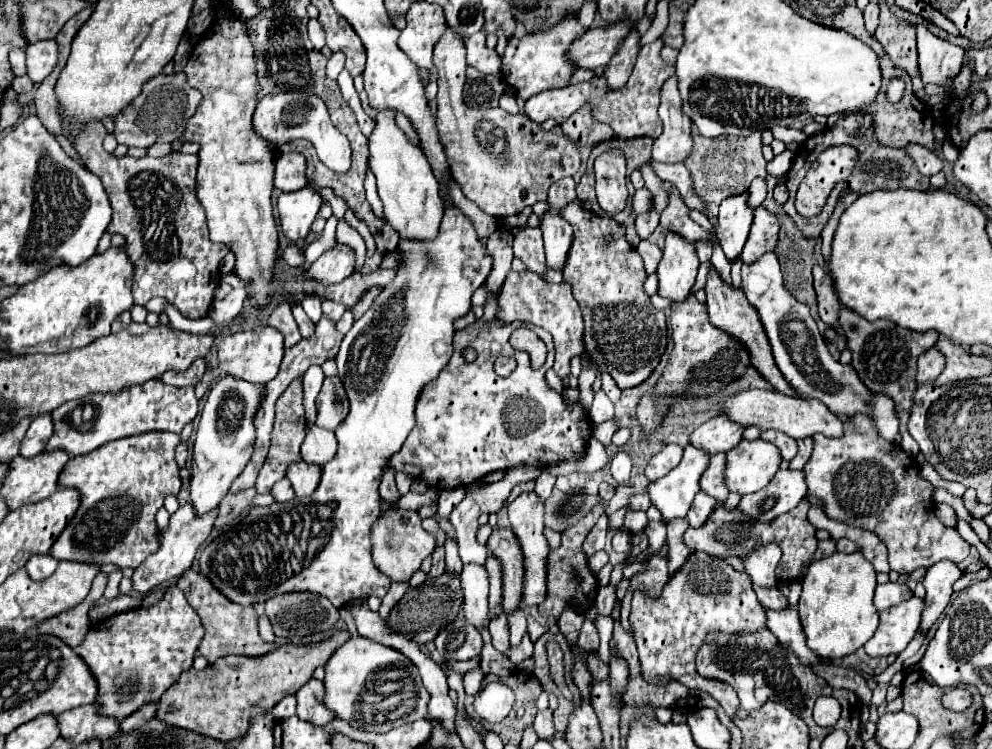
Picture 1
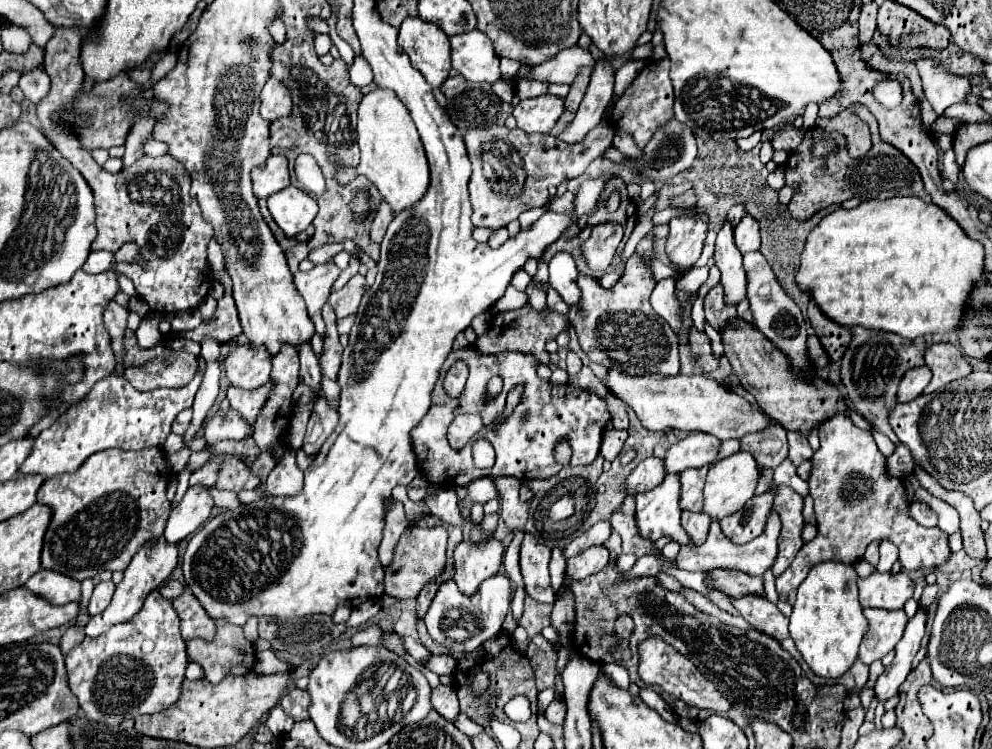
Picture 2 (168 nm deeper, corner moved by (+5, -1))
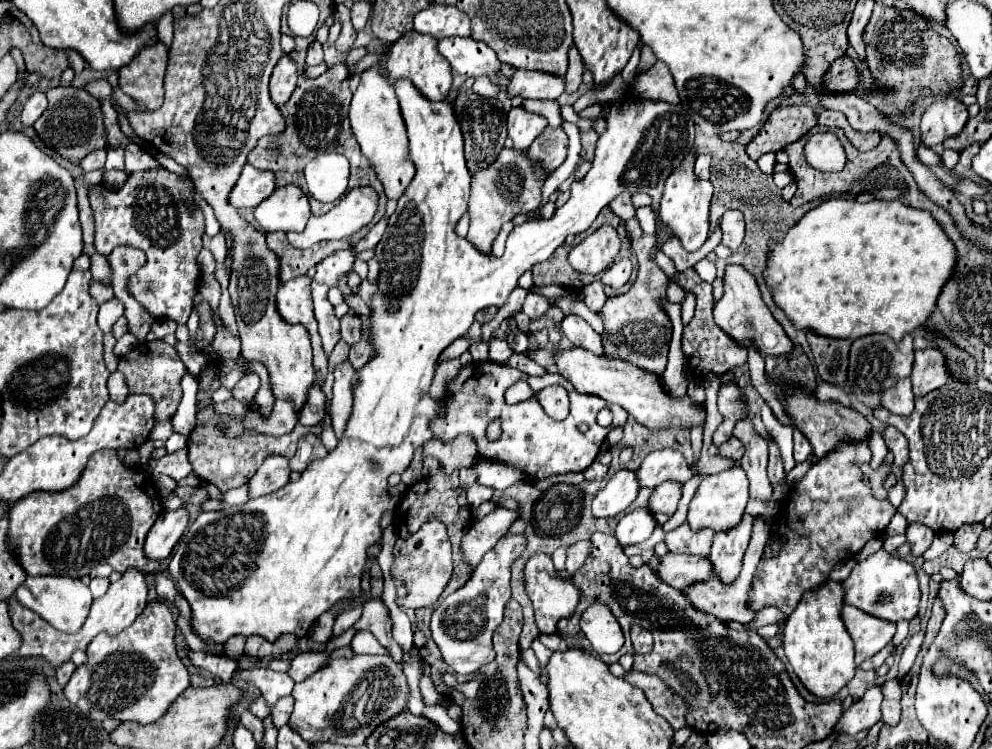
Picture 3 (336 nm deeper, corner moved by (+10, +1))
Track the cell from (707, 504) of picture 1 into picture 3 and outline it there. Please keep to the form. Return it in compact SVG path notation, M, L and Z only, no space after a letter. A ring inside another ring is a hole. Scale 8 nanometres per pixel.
M682 523L674 531L666 533L666 545L670 553L686 553L686 555L704 555L708 557L710 545L712 545L712 529L700 529L692 531L688 523Z

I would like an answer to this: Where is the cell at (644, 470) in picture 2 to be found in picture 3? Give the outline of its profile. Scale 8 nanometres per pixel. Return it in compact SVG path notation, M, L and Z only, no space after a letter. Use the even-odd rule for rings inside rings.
M616 471L604 489L600 489L592 501L592 513L596 517L616 517L624 513L640 491L636 471Z

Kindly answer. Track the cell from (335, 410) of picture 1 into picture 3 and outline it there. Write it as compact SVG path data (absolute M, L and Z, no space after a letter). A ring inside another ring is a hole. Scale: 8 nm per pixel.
M308 433L304 435L300 441L298 441L298 451L296 455L289 460L289 466L292 471L304 471L304 467L308 467L308 463L312 459L318 459L318 457L324 457L328 451L326 447L322 445L320 437L314 435L314 433Z

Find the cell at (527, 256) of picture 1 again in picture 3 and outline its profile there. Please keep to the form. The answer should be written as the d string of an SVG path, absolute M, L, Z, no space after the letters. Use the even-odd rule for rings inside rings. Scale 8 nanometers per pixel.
M532 293L526 295L526 301L524 301L522 311L524 311L530 319L538 319L538 317L542 317L548 309L550 309L550 301L548 301L546 297L532 295Z

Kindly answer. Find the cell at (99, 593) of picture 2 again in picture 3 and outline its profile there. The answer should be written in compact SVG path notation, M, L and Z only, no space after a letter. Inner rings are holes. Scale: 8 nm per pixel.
M100 577L92 579L92 581L90 581L90 591L92 591L92 597L94 597L94 599L102 597L102 595L106 593L108 585L110 585L110 583L108 583L108 579L100 579Z

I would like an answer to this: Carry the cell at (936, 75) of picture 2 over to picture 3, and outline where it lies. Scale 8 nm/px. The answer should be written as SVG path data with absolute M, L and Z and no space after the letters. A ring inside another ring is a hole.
M950 93L934 95L922 115L922 141L932 147L950 135L958 135L968 121L966 105Z

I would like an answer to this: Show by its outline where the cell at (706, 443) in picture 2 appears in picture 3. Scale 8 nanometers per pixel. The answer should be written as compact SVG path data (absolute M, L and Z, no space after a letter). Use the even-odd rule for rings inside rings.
M676 449L652 451L638 469L638 479L642 487L658 487L668 479L686 483L690 477L692 469L686 463L686 457Z

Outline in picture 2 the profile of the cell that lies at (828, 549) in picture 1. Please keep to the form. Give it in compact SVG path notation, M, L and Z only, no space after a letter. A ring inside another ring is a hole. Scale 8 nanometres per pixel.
M835 415L819 427L819 441L821 447L811 459L813 471L809 479L809 495L815 501L817 537L805 543L787 571L777 577L777 593L781 601L793 605L797 587L817 563L835 561L851 565L863 557L865 547L875 539L889 539L899 547L905 571L937 567L949 559L947 533L939 527L921 527L907 515L903 481L885 475L885 457L877 449L869 431L855 427L845 415Z

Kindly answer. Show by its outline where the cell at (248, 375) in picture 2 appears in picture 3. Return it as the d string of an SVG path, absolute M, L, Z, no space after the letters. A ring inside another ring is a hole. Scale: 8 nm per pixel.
M246 373L232 389L232 395L242 403L252 403L258 387L260 387L260 377L256 373Z

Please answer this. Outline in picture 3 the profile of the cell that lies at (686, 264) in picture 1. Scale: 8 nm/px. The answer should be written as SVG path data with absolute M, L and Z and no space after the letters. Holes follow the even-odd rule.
M694 149L690 151L688 159L666 179L664 195L660 199L660 219L662 223L676 235L686 251L698 251L710 233L710 199L712 199L712 185L710 181L700 181L694 175Z

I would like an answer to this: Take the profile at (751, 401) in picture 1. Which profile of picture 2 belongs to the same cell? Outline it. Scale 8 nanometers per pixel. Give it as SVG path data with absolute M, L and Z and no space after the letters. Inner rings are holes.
M609 369L605 375L607 389L625 401L639 417L641 425L649 431L701 431L715 435L717 439L741 439L747 433L757 433L771 425L771 421L743 397L733 391L727 391L715 379L703 375L641 375L633 377L627 373L619 373L617 369Z

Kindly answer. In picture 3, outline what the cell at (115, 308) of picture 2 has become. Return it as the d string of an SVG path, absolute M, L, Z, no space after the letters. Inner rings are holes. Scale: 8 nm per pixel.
M92 283L90 295L94 297L94 301L96 301L98 305L102 305L102 303L114 299L114 291L112 291L112 287L106 287L106 285L100 285L100 283Z

